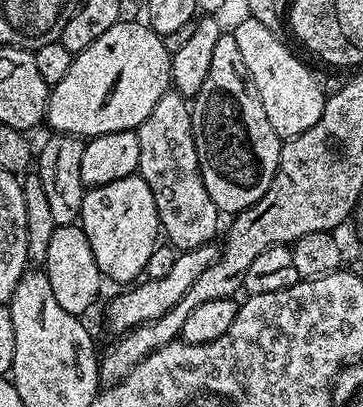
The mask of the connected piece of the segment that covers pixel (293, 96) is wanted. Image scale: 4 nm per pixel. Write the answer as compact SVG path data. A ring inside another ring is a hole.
M243 18L238 22L237 29L232 29L231 34L235 38L236 44L239 45L243 66L247 66L249 81L257 91L259 102L263 102L263 110L267 113L267 122L271 122L271 130L275 130L275 134L282 138L298 136L303 134L303 130L311 130L311 126L315 126L315 122L319 122L327 99L327 92L321 89L321 84L313 77L312 70L285 45L284 39L271 34L262 22Z

